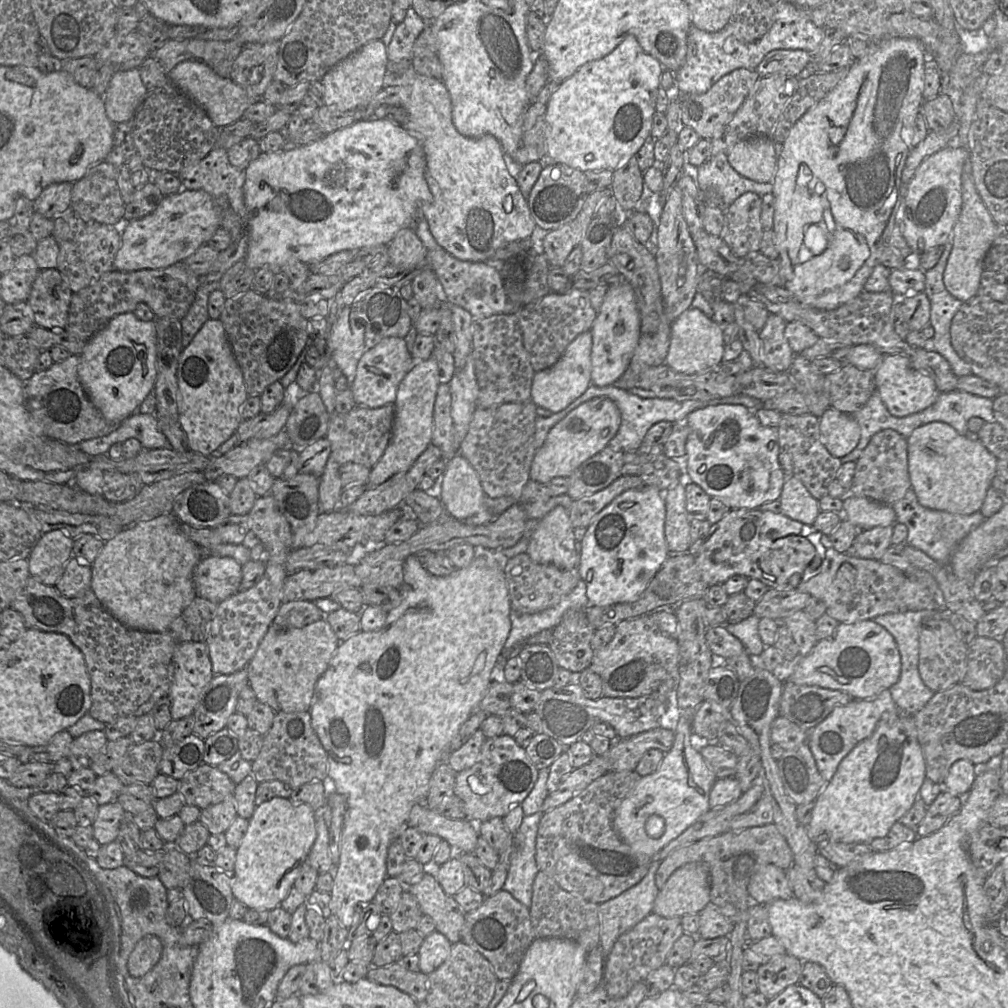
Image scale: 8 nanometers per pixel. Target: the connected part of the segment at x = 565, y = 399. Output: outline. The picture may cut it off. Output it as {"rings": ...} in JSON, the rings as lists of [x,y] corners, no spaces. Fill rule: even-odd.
{"rings":[[[589,330],[579,334],[553,366],[535,372],[531,387],[531,400],[535,405],[557,413],[580,397],[591,385],[591,350],[592,334]]]}

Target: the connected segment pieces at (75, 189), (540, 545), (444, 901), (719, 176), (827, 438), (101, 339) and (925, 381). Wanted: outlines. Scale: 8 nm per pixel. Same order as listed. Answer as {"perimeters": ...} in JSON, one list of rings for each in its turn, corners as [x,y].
{"perimeters":[[[[102,161],[73,183],[70,208],[85,222],[116,224],[126,210],[117,183],[116,167]]],[[[557,506],[539,521],[531,535],[527,553],[536,563],[570,570],[578,567],[580,558],[575,543],[569,511]]],[[[427,863],[424,874],[412,886],[405,887],[417,899],[423,915],[430,916],[435,928],[452,944],[461,941],[462,929],[465,923],[465,912],[455,901],[454,895],[448,895],[436,879],[436,866]]],[[[720,152],[712,156],[699,166],[693,178],[698,182],[701,190],[717,190],[726,206],[726,209],[742,194],[753,192],[763,197],[772,193],[773,184],[758,183],[741,176],[729,163],[727,153]]],[[[830,407],[820,418],[820,439],[837,458],[849,454],[858,444],[861,429],[853,415]]],[[[134,312],[117,315],[86,343],[80,357],[78,376],[90,401],[107,421],[122,422],[137,412],[140,404],[154,389],[157,377],[156,323],[140,320]]],[[[884,355],[874,375],[876,391],[889,413],[895,417],[906,417],[925,410],[935,403],[940,394],[933,379],[916,370],[907,355]]]]}

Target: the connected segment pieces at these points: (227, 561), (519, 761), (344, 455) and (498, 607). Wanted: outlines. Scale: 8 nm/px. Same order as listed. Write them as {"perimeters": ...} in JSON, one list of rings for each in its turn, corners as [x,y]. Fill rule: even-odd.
{"perimeters":[[[[206,555],[194,569],[197,596],[220,604],[236,594],[242,581],[242,565],[231,557]]],[[[503,734],[486,739],[477,762],[456,774],[454,794],[464,803],[466,819],[480,824],[492,817],[504,817],[511,808],[521,804],[532,791],[538,770],[512,736]]],[[[394,404],[377,408],[356,406],[350,412],[339,414],[334,410],[330,415],[330,423],[326,438],[331,444],[331,454],[340,465],[353,462],[372,468],[384,454],[392,437],[394,420]]],[[[482,546],[474,548],[475,556],[468,567],[458,568],[446,577],[439,577],[429,573],[417,557],[409,555],[404,563],[404,582],[400,589],[401,601],[387,613],[385,624],[379,630],[361,632],[351,636],[340,645],[330,661],[328,669],[322,674],[316,683],[313,702],[309,710],[311,724],[315,730],[328,758],[328,776],[336,785],[339,793],[348,798],[348,809],[343,824],[340,841],[339,863],[334,874],[334,883],[331,891],[330,910],[345,927],[350,928],[355,921],[356,911],[363,903],[373,900],[379,887],[387,877],[386,859],[388,849],[393,840],[399,838],[401,833],[408,828],[408,818],[412,807],[416,803],[426,805],[426,792],[429,789],[430,778],[438,767],[438,761],[447,751],[452,740],[459,733],[462,725],[477,709],[485,697],[491,680],[491,674],[502,653],[504,644],[511,630],[510,611],[511,603],[504,566],[508,558],[501,550],[487,549]]]]}

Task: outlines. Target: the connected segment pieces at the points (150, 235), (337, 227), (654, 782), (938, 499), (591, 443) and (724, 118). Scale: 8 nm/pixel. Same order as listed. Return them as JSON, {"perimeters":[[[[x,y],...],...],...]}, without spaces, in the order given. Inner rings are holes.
{"perimeters":[[[[186,190],[165,196],[156,210],[137,220],[129,221],[121,235],[121,247],[114,259],[114,269],[120,272],[133,272],[144,269],[167,268],[184,261],[196,250],[207,244],[215,231],[220,227],[218,207],[212,196],[204,190]]],[[[385,118],[362,119],[310,144],[260,153],[245,170],[249,225],[245,264],[255,271],[262,267],[278,271],[288,261],[311,265],[341,251],[388,245],[400,229],[409,227],[422,203],[433,201],[425,169],[421,141]]],[[[687,716],[679,718],[674,734],[673,746],[665,753],[659,767],[640,778],[614,815],[613,826],[622,841],[634,852],[652,859],[711,809],[709,795],[717,779],[698,751],[700,745],[695,741],[696,736],[690,736],[690,719]],[[651,815],[659,815],[665,820],[665,831],[659,838],[651,838],[645,832],[645,823]]],[[[942,422],[916,428],[907,438],[908,471],[918,502],[926,508],[970,515],[980,510],[995,475],[997,458],[979,440],[971,440]]],[[[598,397],[581,404],[549,431],[543,446],[533,458],[530,480],[548,484],[555,477],[569,478],[583,462],[608,446],[620,424],[620,411],[611,399]]],[[[738,68],[720,78],[703,94],[678,94],[681,124],[695,130],[702,139],[712,140],[721,134],[760,79],[756,70]]]]}

